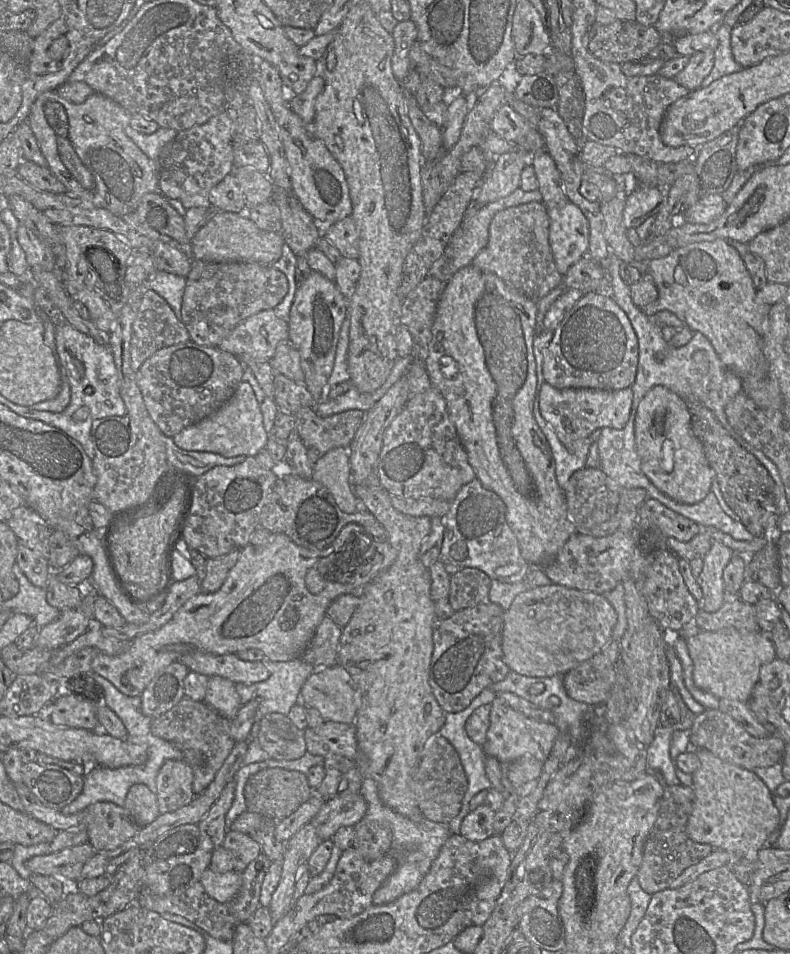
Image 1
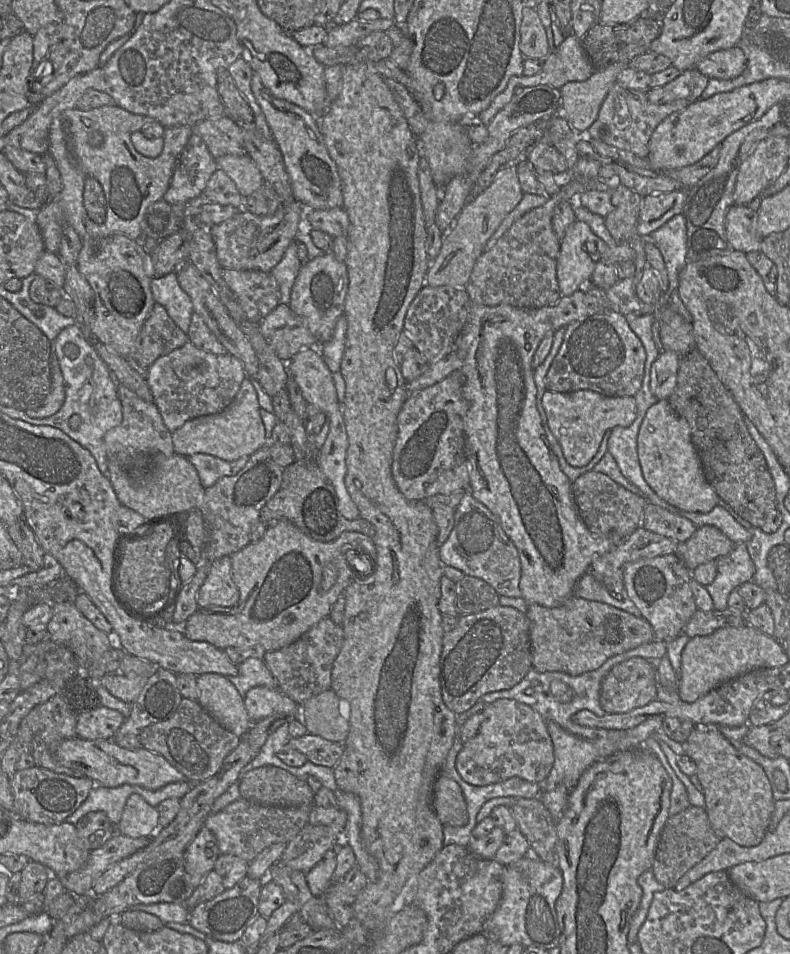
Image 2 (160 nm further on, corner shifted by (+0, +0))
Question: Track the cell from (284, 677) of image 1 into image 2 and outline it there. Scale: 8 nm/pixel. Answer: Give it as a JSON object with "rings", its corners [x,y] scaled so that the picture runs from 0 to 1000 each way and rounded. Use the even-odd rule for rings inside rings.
{"rings":[[[323,687],[300,697],[301,706],[289,709],[290,714],[299,720],[309,732],[311,726],[324,719],[334,719],[341,722],[352,722],[352,716],[334,694],[333,687]]]}

